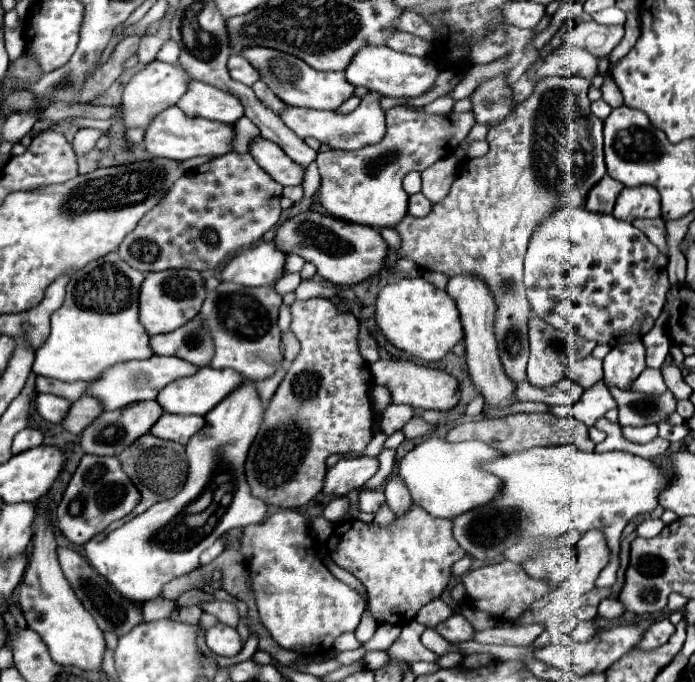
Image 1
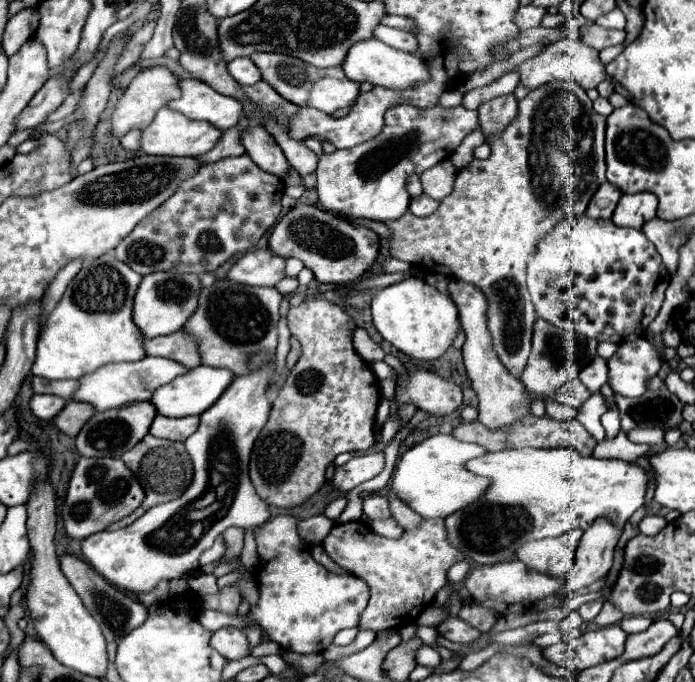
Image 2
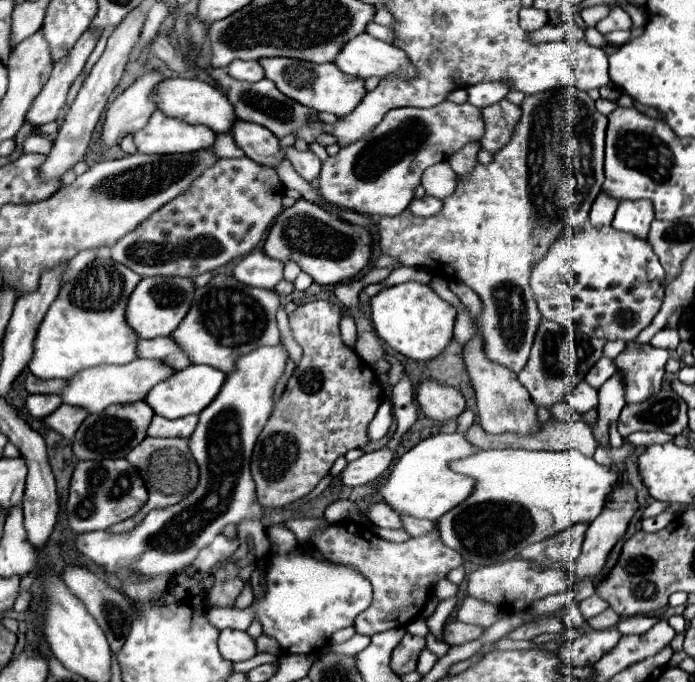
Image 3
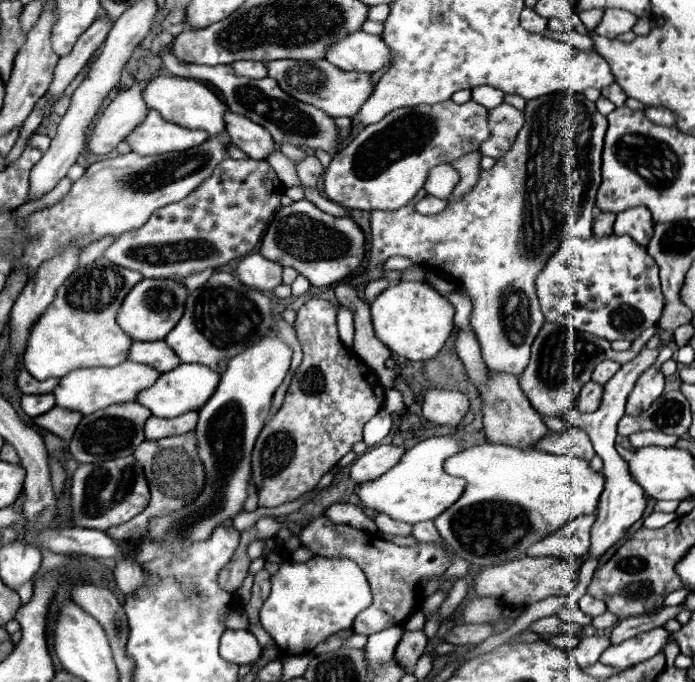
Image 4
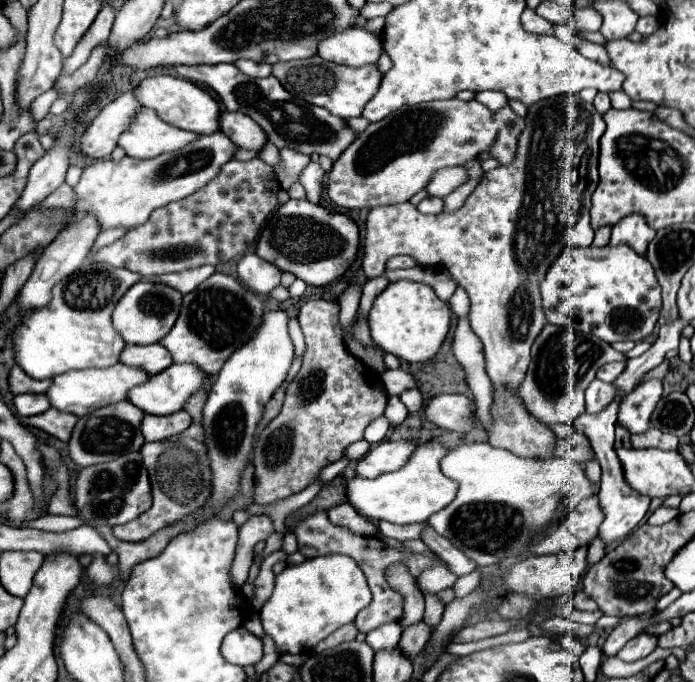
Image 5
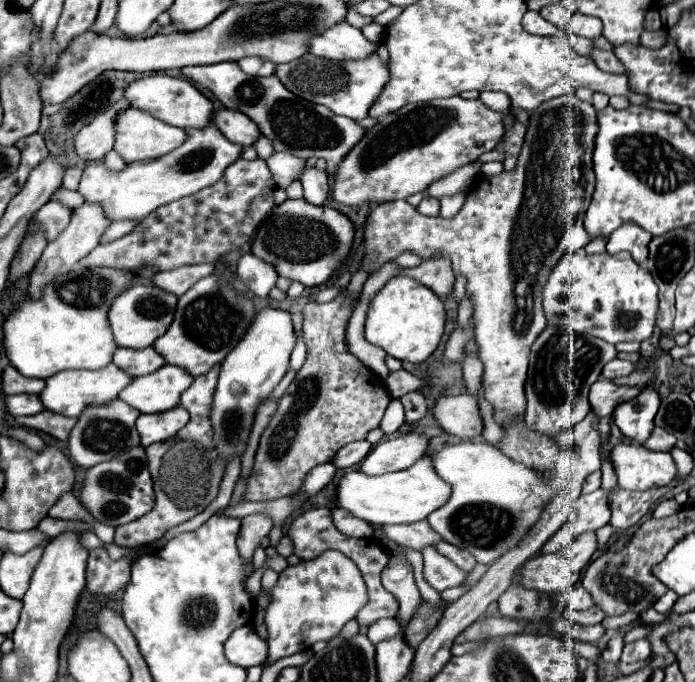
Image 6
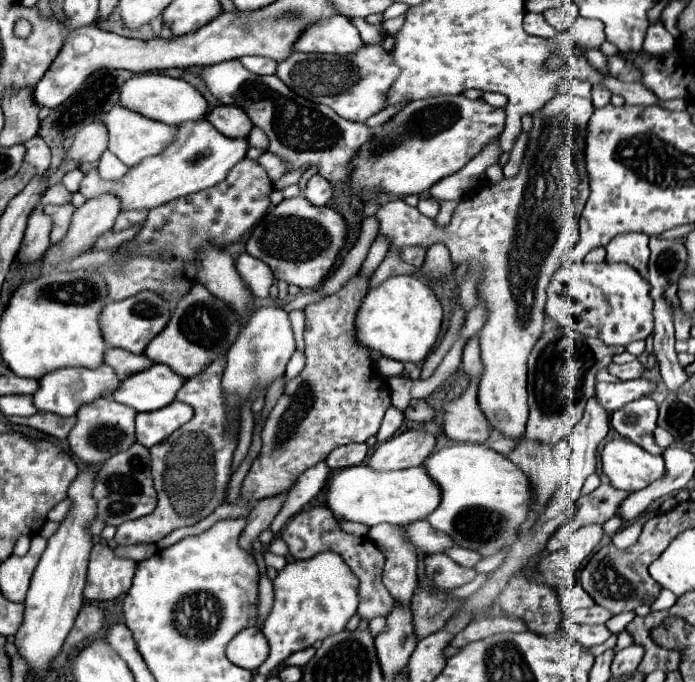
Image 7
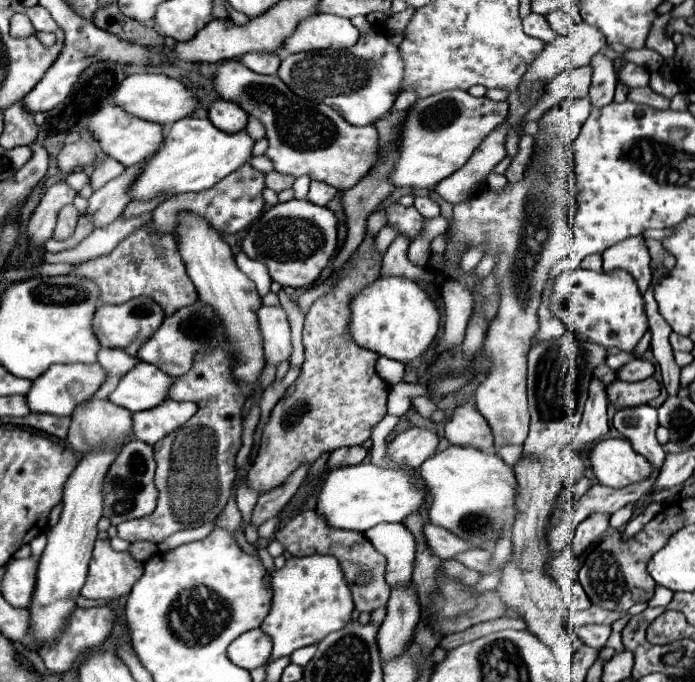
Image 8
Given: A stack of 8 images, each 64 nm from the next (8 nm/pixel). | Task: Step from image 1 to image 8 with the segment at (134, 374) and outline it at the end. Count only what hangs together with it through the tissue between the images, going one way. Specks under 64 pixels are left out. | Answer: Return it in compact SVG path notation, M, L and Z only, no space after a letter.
M56 364L40 380L34 380L32 392L28 392L26 400L32 412L48 412L56 416L70 416L72 410L94 396L100 384L106 378L106 370L100 364Z

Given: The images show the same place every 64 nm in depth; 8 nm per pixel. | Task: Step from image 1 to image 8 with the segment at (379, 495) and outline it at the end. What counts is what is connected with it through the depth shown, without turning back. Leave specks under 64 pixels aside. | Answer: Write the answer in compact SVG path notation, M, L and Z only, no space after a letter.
M424 522L422 536L424 536L426 546L430 546L430 550L444 560L454 558L458 552L472 548L470 544L464 544L464 540L456 540L456 536L452 536L452 532L444 532L444 528L436 528L430 522Z

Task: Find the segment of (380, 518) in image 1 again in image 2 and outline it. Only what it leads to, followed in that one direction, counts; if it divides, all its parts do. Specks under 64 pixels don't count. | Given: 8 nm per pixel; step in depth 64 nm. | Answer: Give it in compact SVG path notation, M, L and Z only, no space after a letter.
M394 518L374 520L374 522L372 522L372 530L378 532L378 534L382 534L382 536L386 536L386 538L398 538L398 536L402 536L402 532L404 532L404 530L396 524Z

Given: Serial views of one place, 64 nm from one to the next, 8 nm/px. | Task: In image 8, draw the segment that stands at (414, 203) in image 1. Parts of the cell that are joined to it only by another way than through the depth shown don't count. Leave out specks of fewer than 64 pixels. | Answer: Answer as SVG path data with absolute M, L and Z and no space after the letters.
M416 196L416 210L424 216L424 218L434 218L440 214L440 206L432 200L432 198L422 198L422 196Z

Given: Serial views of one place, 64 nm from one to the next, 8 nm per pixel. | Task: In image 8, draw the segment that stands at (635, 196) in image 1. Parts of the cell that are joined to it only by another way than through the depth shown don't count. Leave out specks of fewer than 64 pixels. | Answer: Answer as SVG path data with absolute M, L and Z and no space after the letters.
M642 234L616 242L612 248L608 248L602 254L602 258L604 258L604 270L624 268L634 276L642 292L648 290L652 282L652 268L650 268L650 254L646 248L646 240Z

